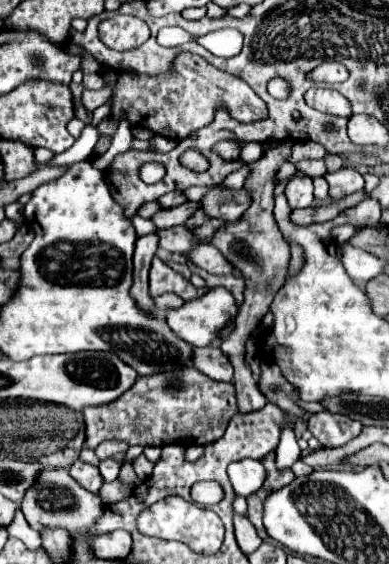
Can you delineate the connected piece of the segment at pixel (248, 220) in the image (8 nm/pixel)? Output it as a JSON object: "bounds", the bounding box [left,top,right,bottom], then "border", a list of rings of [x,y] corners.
{"bounds":[213,141,295,413],"border":[[[281,141],[277,147],[265,151],[261,155],[259,161],[249,163],[251,173],[247,177],[247,193],[251,197],[251,205],[249,209],[241,215],[241,219],[237,221],[229,221],[225,223],[213,237],[213,245],[223,253],[223,257],[241,273],[241,277],[245,279],[245,301],[239,307],[239,315],[235,319],[235,329],[227,335],[223,335],[223,343],[221,349],[229,355],[231,365],[235,367],[235,377],[233,377],[233,385],[237,389],[237,403],[239,403],[239,411],[249,413],[249,411],[257,411],[261,409],[267,399],[265,395],[259,391],[257,381],[251,375],[249,365],[245,363],[245,343],[247,339],[255,333],[255,329],[261,323],[261,317],[265,317],[265,313],[269,311],[269,305],[273,301],[273,297],[277,295],[277,291],[281,289],[281,285],[285,285],[285,277],[287,277],[287,267],[289,267],[289,259],[291,259],[291,251],[289,245],[285,243],[275,217],[273,217],[273,177],[277,173],[277,169],[289,159],[291,155],[291,147],[295,141]]]}

